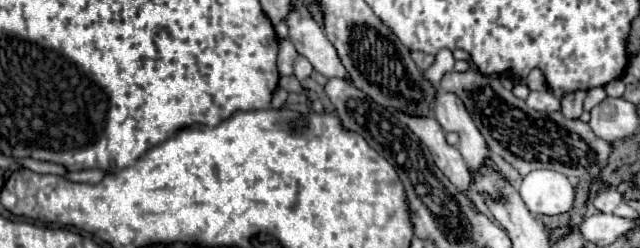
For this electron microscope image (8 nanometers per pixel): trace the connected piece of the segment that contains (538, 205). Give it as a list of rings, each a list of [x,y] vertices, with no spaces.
[[[533,170],[523,178],[519,190],[533,216],[557,216],[573,210],[575,188],[565,174],[553,170]]]

